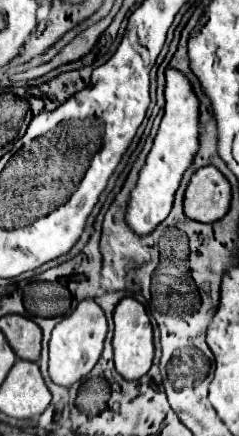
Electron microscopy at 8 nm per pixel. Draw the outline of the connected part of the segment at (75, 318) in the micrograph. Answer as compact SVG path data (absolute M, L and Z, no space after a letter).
M92 299L80 301L78 307L52 329L50 369L48 369L50 379L62 387L72 387L74 383L82 381L102 355L102 343L106 339L106 331L108 331L108 323L102 307Z

